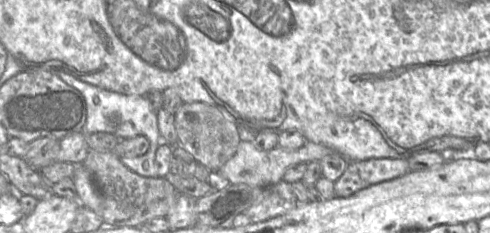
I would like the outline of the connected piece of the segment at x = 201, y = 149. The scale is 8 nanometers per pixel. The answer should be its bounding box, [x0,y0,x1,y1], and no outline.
[175,102,241,172]

